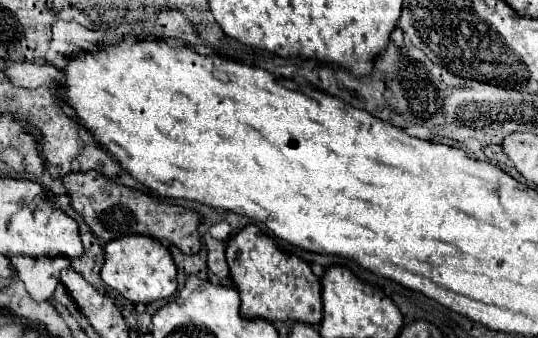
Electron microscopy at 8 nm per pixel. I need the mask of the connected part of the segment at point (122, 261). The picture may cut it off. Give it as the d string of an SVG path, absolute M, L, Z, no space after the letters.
M121 236L105 244L105 264L101 278L107 286L115 288L135 304L165 300L177 290L177 266L171 258L171 252L159 240L149 236Z

